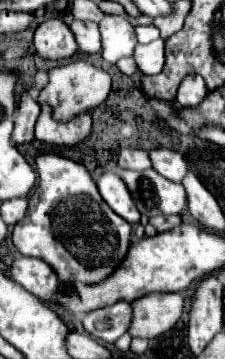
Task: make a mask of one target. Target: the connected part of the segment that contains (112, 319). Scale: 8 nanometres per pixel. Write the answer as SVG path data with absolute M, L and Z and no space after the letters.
M116 303L112 307L102 307L96 311L90 311L84 315L82 325L84 329L104 341L104 343L114 343L120 335L128 333L132 323L132 305L130 303Z

